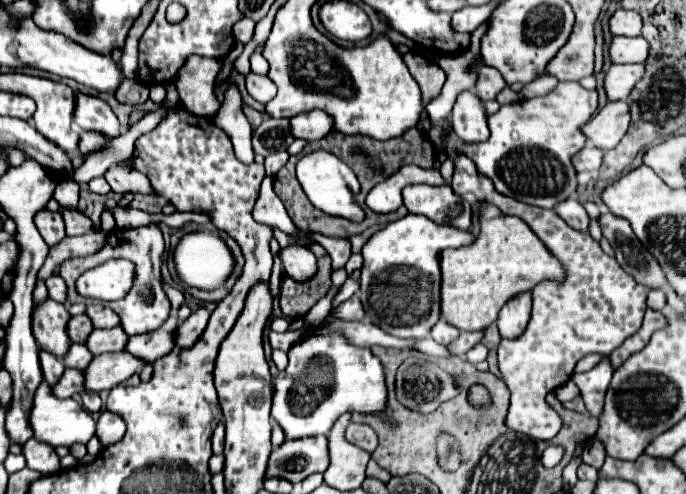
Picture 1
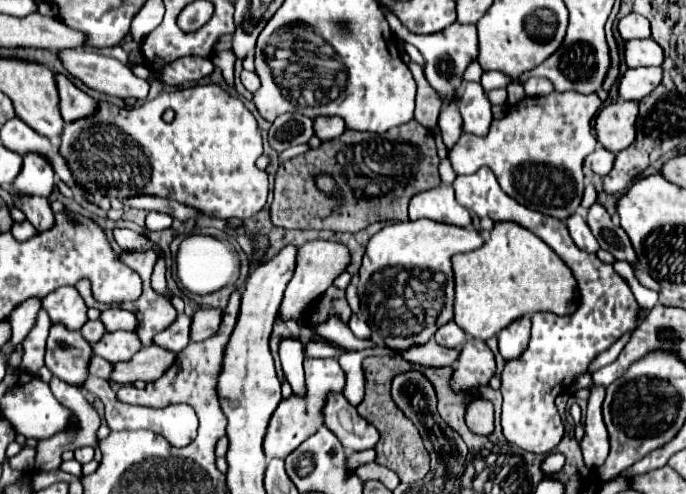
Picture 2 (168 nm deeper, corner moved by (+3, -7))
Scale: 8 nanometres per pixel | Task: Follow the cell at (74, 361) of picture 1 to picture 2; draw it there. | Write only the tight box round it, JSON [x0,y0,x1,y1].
[90,357,114,381]

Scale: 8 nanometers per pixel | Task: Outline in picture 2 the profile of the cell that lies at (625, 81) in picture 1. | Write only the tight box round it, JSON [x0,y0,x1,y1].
[620,67,662,101]

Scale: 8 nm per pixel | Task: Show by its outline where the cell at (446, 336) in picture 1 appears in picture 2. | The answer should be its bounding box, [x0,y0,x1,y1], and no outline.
[434,321,466,349]

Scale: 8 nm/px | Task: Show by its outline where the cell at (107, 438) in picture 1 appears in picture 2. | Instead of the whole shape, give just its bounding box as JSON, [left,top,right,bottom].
[84,377,198,447]

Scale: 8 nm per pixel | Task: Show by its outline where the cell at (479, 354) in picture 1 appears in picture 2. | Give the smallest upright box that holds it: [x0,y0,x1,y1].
[450,341,496,393]

